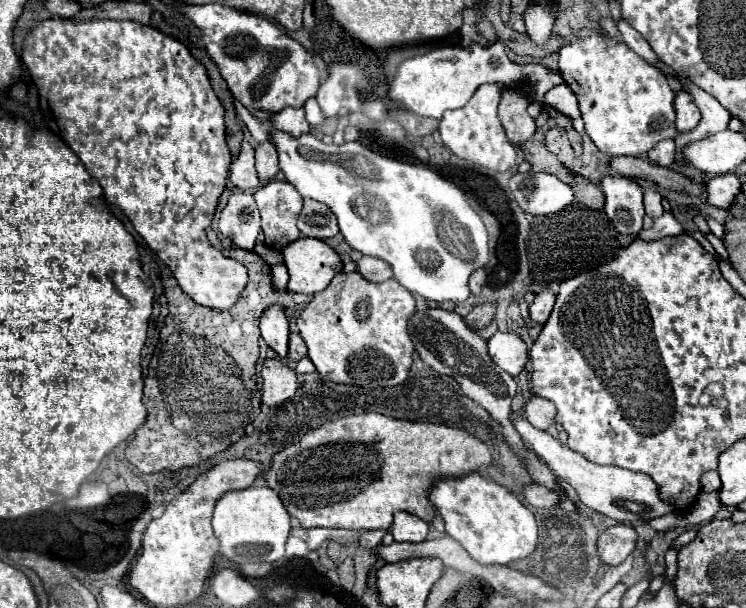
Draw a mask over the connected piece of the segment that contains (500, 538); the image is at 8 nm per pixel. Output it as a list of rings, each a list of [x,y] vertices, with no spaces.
[[[470,472],[452,480],[436,480],[428,492],[428,500],[444,518],[446,534],[458,540],[480,564],[510,564],[526,558],[536,548],[538,526],[534,514],[514,492],[480,472]]]

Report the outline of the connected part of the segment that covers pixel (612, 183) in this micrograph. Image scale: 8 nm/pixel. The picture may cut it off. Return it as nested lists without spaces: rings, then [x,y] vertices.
[[[606,176],[600,186],[606,196],[604,212],[608,214],[616,232],[632,236],[638,234],[642,230],[644,218],[642,206],[644,190],[628,178],[612,178],[612,176]]]

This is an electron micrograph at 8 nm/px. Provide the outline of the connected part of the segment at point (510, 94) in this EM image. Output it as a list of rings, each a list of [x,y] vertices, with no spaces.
[[[502,88],[498,116],[512,144],[522,144],[536,132],[536,120],[526,112],[530,106],[528,94],[522,88]]]

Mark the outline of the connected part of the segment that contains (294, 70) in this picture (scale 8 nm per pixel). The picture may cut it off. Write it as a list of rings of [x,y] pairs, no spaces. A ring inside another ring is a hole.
[[[174,2],[172,8],[186,18],[190,18],[202,32],[204,46],[210,54],[210,58],[218,64],[222,78],[226,80],[232,96],[240,100],[248,110],[268,110],[268,112],[280,112],[286,106],[300,108],[310,96],[316,96],[320,86],[320,74],[314,66],[312,56],[288,34],[284,34],[276,24],[262,16],[254,16],[250,12],[232,10],[222,4],[180,4]]]

